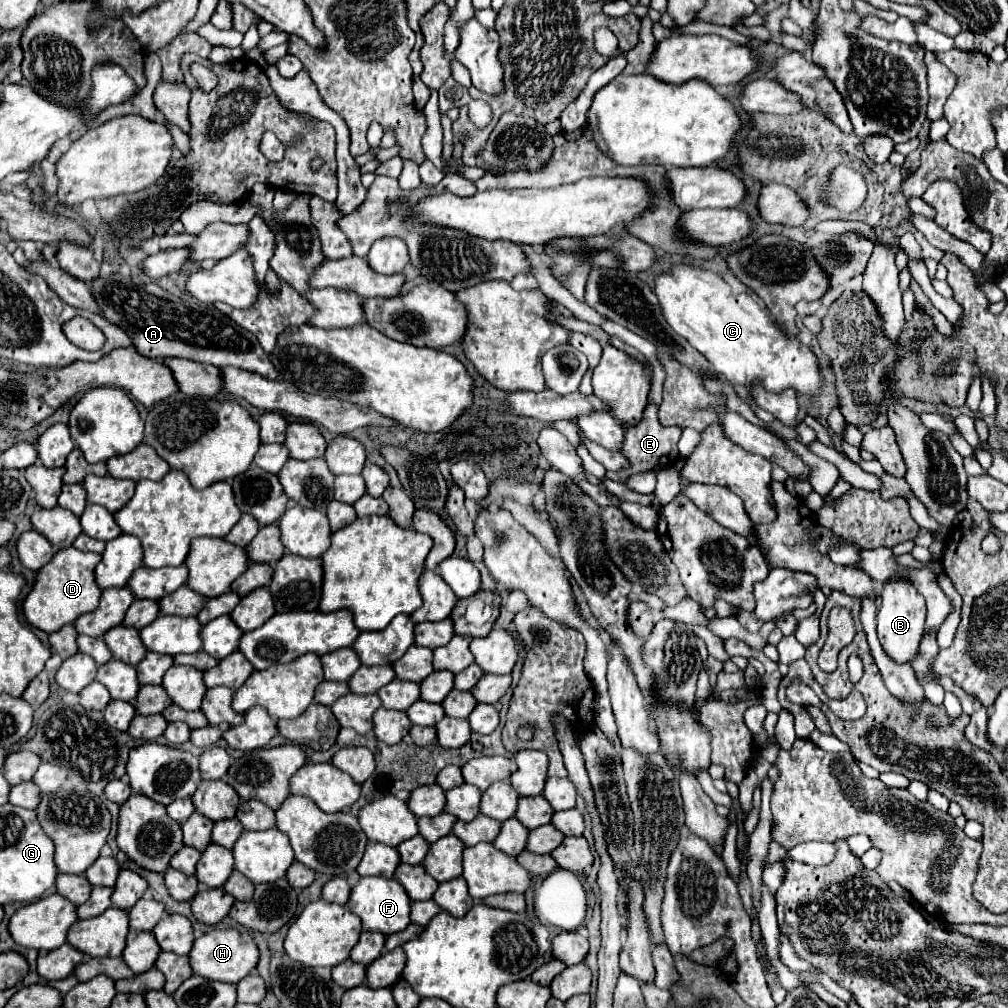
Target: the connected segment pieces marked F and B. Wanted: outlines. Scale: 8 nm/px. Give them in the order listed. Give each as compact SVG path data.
M361 877L361 881L351 891L351 899L347 905L355 915L361 917L365 931L381 931L383 935L391 935L391 933L403 931L411 923L409 919L411 899L407 897L403 885L395 879Z
M889 581L881 591L881 609L877 613L877 635L883 651L895 663L911 663L919 651L919 641L925 631L925 599L907 581Z

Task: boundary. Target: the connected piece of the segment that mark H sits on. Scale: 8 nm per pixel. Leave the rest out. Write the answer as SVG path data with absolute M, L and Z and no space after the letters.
M213 929L213 931L205 933L203 937L195 939L195 945L189 953L189 959L191 959L191 967L193 967L195 975L201 975L201 977L213 979L213 981L239 983L259 963L259 949L257 949L255 939L247 931Z

